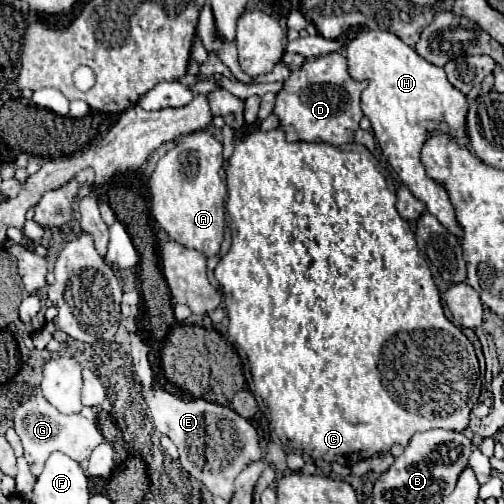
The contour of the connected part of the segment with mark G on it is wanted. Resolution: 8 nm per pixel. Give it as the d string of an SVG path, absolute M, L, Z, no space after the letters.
M34 395L30 397L28 401L24 401L16 413L14 413L14 429L16 433L20 435L22 439L22 445L24 445L24 457L32 469L32 475L38 477L42 473L42 467L48 459L50 453L54 451L66 451L68 457L72 457L74 461L78 461L82 467L84 474L87 477L92 477L88 473L88 463L90 463L90 453L96 445L100 445L104 441L96 421L88 421L84 419L82 415L73 415L80 413L72 413L72 415L66 415L66 413L60 413L56 411L42 395Z

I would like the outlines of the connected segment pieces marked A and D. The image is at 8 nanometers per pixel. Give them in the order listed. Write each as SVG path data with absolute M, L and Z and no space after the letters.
M200 129L182 135L176 147L158 161L150 177L150 209L156 223L170 239L184 247L198 249L206 257L220 251L224 237L226 183L220 179L222 161L222 143L208 129Z
M328 53L322 57L306 59L300 69L290 71L290 77L284 81L282 89L276 95L274 109L272 113L278 117L278 129L286 133L288 141L288 131L296 135L298 141L326 141L330 145L342 145L342 143L352 143L354 131L358 129L358 123L362 119L362 109L360 109L360 93L364 91L366 81L354 81L348 73L348 63L342 53Z

